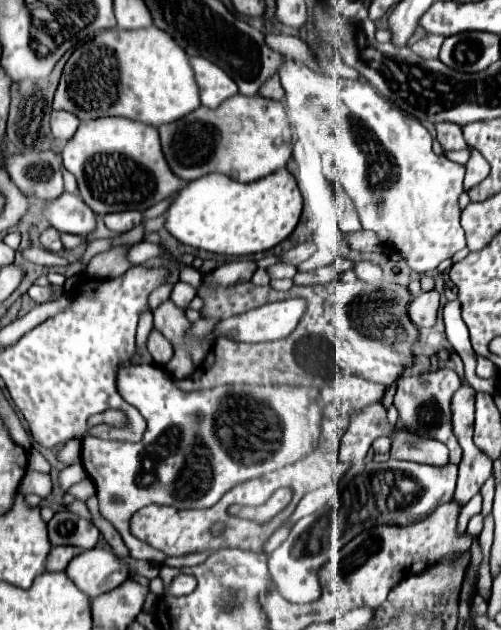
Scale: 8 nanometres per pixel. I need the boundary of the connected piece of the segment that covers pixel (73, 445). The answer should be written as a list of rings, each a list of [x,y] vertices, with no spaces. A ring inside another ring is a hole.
[[[80,441],[66,443],[56,455],[57,459],[64,464],[72,465],[72,463],[78,463],[80,461]]]

